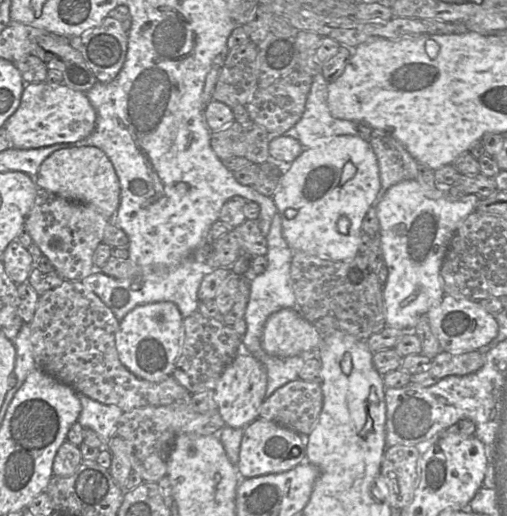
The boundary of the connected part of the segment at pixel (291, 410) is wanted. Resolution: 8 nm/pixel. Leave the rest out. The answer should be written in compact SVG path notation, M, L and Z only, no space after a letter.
M297 378L265 398L259 409L259 417L309 436L319 419L322 406L321 383Z

